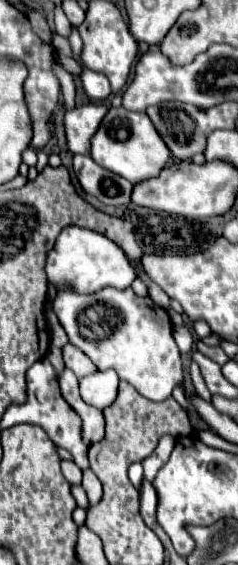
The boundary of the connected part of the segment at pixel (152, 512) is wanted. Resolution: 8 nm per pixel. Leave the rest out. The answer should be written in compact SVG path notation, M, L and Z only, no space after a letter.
M144 479L142 489L140 489L140 513L142 513L144 521L146 521L146 525L160 537L162 545L170 545L168 535L164 533L164 529L156 521L156 493L154 493L152 483L146 481L146 479Z

